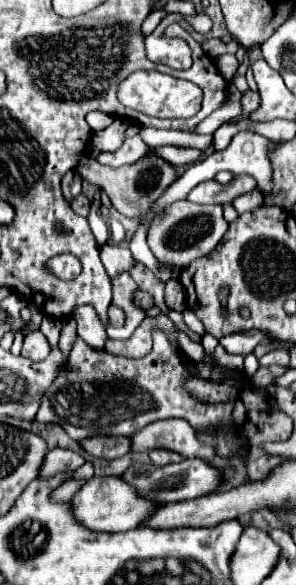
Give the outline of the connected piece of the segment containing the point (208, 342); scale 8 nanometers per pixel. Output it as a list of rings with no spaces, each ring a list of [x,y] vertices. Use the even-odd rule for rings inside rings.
[[[206,332],[205,335],[202,337],[201,342],[203,343],[203,347],[205,349],[205,357],[203,359],[203,362],[213,364],[214,361],[211,357],[211,354],[219,343],[218,339]]]

